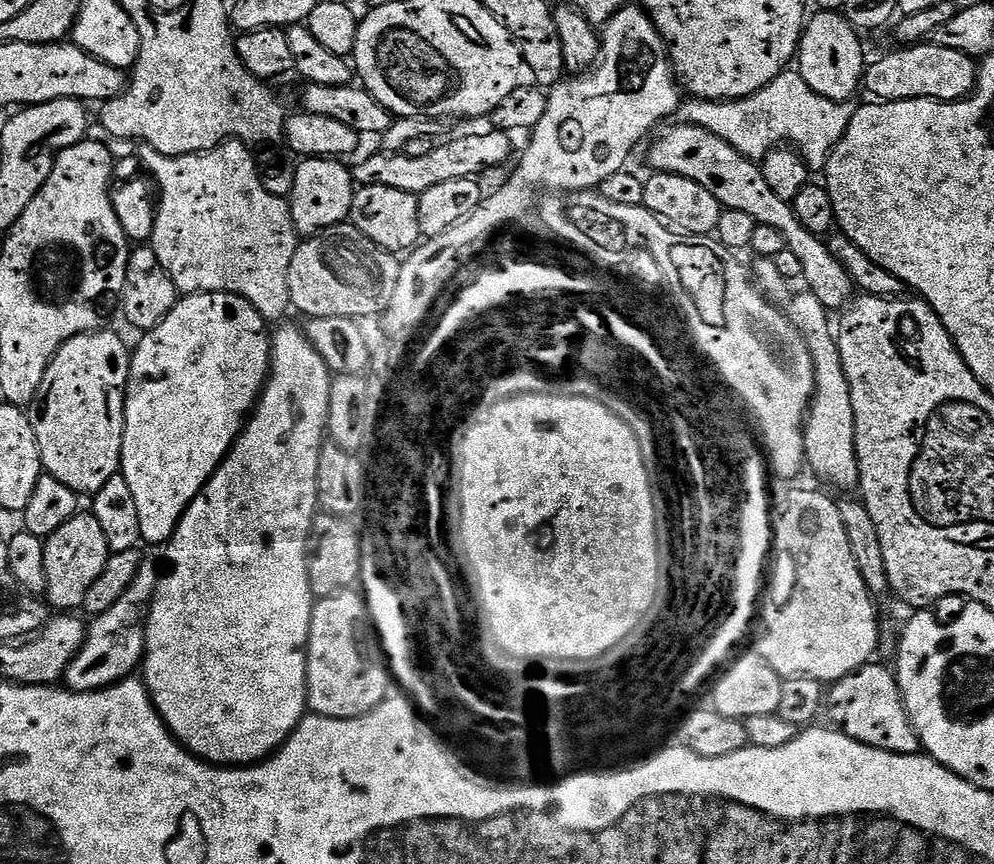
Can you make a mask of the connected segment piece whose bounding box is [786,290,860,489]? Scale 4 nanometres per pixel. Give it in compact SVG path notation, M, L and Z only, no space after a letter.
M801 291L801 296L796 296L786 307L787 315L792 317L792 323L799 328L806 337L808 348L812 351L816 366L816 394L804 422L804 458L807 467L813 468L820 476L825 476L836 488L855 489L860 483L860 467L858 466L858 454L856 453L856 431L854 430L854 406L850 402L850 386L844 373L844 367L840 361L840 345L834 335L834 328L828 325L829 313L814 298L811 292Z

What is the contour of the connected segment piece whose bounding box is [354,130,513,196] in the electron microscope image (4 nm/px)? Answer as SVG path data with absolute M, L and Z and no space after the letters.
M499 130L487 131L476 132L473 136L456 136L453 140L445 139L437 143L436 148L430 150L430 154L419 158L377 151L377 156L368 156L360 165L355 165L355 183L360 186L394 186L394 190L406 190L419 196L421 192L430 190L430 186L438 186L438 182L451 182L454 178L479 177L481 175L479 172L484 172L487 168L496 168L499 164L506 163L512 156L513 137Z

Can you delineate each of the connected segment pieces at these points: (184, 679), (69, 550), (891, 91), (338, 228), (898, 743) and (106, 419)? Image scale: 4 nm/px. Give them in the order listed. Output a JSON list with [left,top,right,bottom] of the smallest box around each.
[[142,323,334,766],[44,514,110,610],[862,42,978,102],[288,223,400,318],[826,662,922,756],[27,332,132,494]]

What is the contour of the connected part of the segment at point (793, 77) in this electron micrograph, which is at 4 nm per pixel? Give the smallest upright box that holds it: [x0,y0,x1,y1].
[687,70,857,173]

